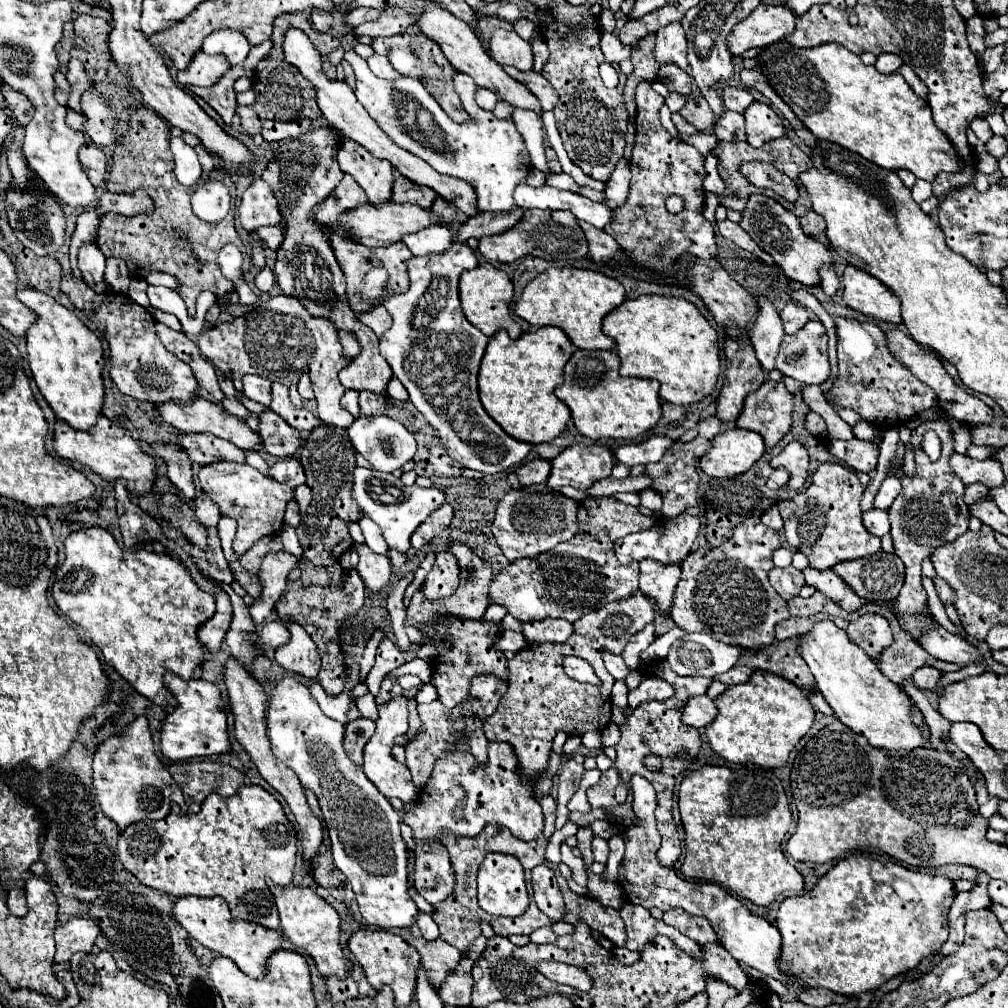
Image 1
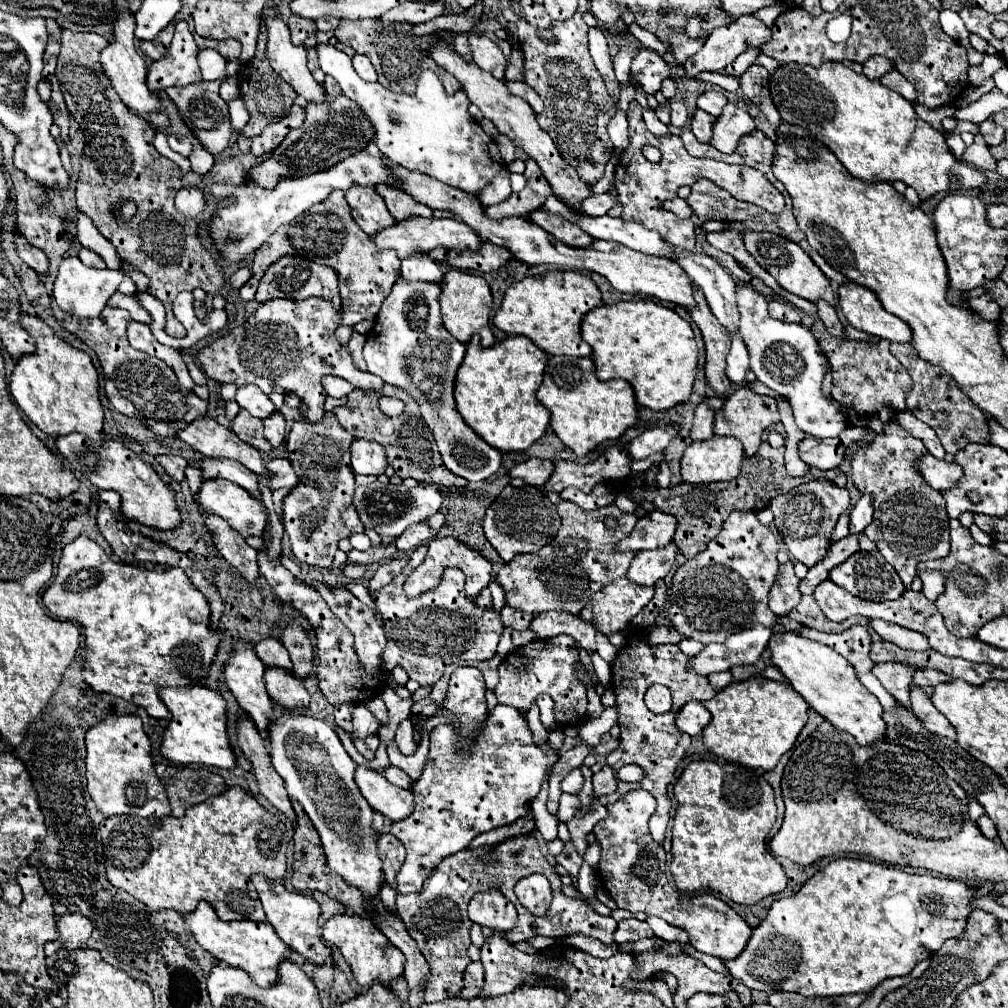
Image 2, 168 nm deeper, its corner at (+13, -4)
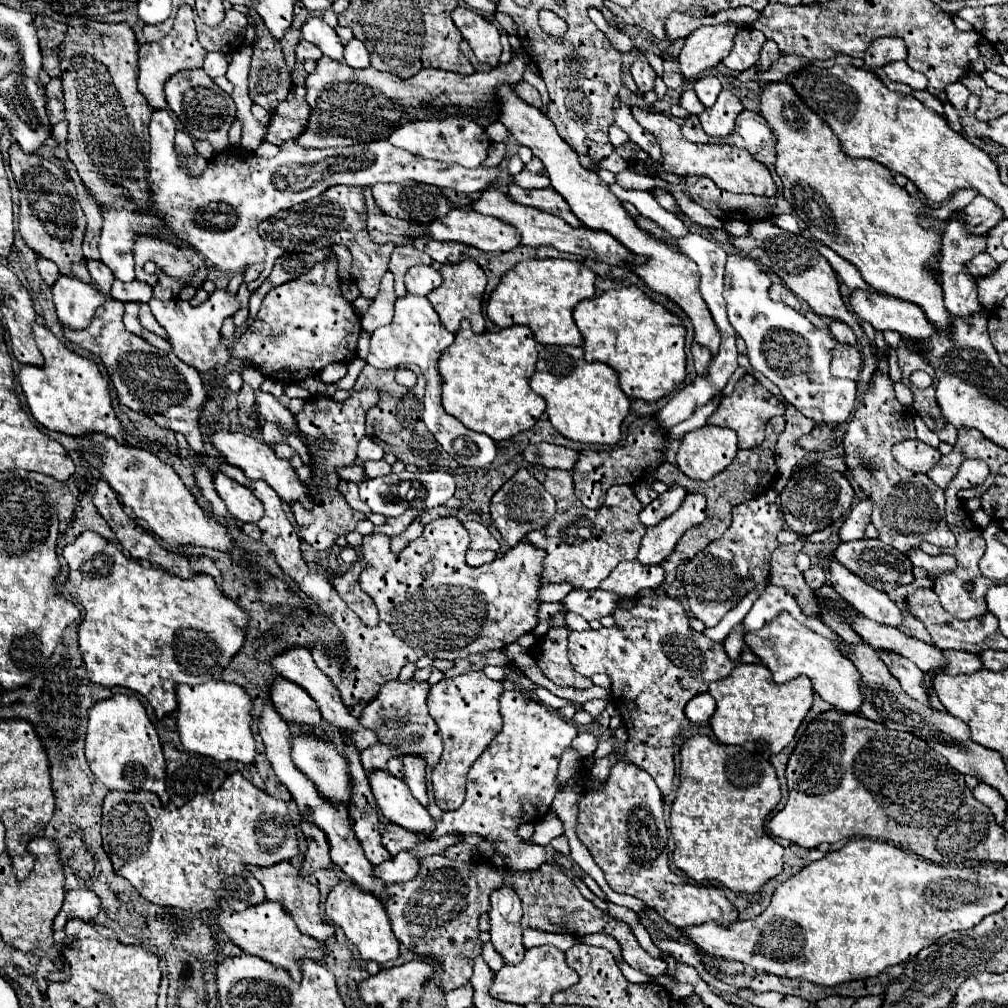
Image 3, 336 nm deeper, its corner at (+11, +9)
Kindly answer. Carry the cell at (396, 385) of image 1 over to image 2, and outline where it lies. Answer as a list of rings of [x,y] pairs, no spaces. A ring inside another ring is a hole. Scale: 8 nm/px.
[[[309,297],[305,301],[291,299],[271,299],[261,303],[253,315],[249,315],[247,325],[233,327],[227,335],[217,337],[211,345],[199,349],[197,363],[205,377],[217,383],[233,385],[257,385],[263,393],[289,393],[295,391],[307,405],[303,417],[309,423],[319,421],[325,415],[323,403],[327,393],[321,385],[325,375],[339,375],[357,387],[369,387],[369,391],[381,391],[383,379],[371,375],[369,371],[355,369],[351,353],[341,347],[335,339],[335,329],[339,327],[339,311],[331,303],[319,297]]]

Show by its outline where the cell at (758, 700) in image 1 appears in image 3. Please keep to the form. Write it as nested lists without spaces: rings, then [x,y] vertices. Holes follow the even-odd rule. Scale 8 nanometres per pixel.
[[[739,664],[725,680],[711,682],[709,694],[717,702],[711,728],[721,744],[739,744],[751,752],[769,758],[779,754],[793,738],[813,704],[811,680],[797,676],[777,684],[763,664]]]

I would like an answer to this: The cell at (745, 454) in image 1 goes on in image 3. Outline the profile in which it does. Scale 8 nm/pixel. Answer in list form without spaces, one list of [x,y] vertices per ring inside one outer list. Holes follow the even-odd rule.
[[[703,426],[683,436],[677,466],[693,480],[709,480],[733,462],[737,450],[737,434],[733,430]]]

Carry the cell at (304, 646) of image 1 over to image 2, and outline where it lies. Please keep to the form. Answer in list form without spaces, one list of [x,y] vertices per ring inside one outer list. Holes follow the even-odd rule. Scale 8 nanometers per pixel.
[[[267,667],[265,669],[267,693],[279,705],[287,709],[305,709],[309,705],[309,691],[303,685],[303,679],[295,677],[291,671],[283,671],[283,667]]]

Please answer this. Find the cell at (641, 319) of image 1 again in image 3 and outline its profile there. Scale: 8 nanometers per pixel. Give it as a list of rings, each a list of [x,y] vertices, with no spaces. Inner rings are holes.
[[[637,286],[601,292],[573,308],[583,336],[587,362],[603,362],[619,376],[621,390],[631,398],[657,402],[685,380],[685,328],[677,316],[649,300]]]

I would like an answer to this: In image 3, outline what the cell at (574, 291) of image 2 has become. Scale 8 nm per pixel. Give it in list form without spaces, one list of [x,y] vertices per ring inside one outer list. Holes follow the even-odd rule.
[[[525,260],[519,262],[515,268],[503,274],[501,282],[497,288],[491,292],[489,302],[487,302],[487,318],[497,324],[499,328],[509,328],[509,326],[529,326],[533,330],[533,336],[539,344],[571,344],[571,346],[581,346],[583,338],[579,334],[579,328],[573,320],[573,308],[581,300],[593,298],[595,296],[595,274],[581,262],[577,260]]]

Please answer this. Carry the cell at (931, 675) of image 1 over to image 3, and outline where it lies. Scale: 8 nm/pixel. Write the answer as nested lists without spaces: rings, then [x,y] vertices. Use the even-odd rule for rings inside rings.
[[[945,650],[945,658],[947,658],[947,668],[943,672],[947,674],[973,674],[983,668],[981,658],[971,652]]]

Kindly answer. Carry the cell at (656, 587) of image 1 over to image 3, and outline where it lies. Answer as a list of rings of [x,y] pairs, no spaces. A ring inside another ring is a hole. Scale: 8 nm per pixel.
[[[697,492],[687,494],[673,516],[665,518],[665,522],[659,522],[657,526],[647,528],[637,560],[643,564],[659,564],[673,552],[677,540],[691,526],[697,526],[703,520],[705,520],[705,496]]]

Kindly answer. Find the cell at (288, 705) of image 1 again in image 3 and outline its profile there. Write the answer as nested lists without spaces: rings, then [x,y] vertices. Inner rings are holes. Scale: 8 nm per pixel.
[[[293,736],[293,762],[333,804],[339,800],[349,804],[349,766],[331,742],[315,736]]]

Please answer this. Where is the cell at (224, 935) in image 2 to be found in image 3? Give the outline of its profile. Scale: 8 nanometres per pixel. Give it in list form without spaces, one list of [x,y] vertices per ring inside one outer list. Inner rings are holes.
[[[265,900],[257,906],[249,906],[243,912],[233,912],[225,902],[221,902],[221,914],[219,914],[219,926],[225,930],[225,934],[245,952],[245,954],[255,954],[263,960],[273,962],[275,966],[281,966],[291,972],[291,978],[295,982],[301,982],[301,968],[297,966],[299,960],[309,958],[309,960],[323,960],[327,954],[327,944],[317,942],[305,934],[301,934],[293,922],[293,918],[283,910],[281,904]]]

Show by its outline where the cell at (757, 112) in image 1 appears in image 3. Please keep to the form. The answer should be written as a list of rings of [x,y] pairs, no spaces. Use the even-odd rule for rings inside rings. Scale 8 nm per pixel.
[[[721,90],[713,108],[705,108],[699,114],[699,122],[709,136],[723,138],[733,132],[735,118],[739,116],[739,112],[743,112],[741,100],[735,94],[731,94],[729,90]]]

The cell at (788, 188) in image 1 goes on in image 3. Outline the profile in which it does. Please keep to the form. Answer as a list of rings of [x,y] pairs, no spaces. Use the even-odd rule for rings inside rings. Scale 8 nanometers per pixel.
[[[633,108],[633,116],[635,120],[649,130],[663,152],[663,164],[653,164],[653,168],[657,168],[659,172],[669,172],[669,174],[677,174],[677,176],[707,176],[711,178],[721,190],[729,190],[735,194],[755,194],[755,196],[775,196],[777,188],[771,180],[769,170],[757,162],[747,150],[741,150],[737,146],[729,146],[729,144],[693,144],[689,140],[683,138],[679,124],[673,118],[667,118],[665,114],[659,112],[647,112],[641,108]]]

